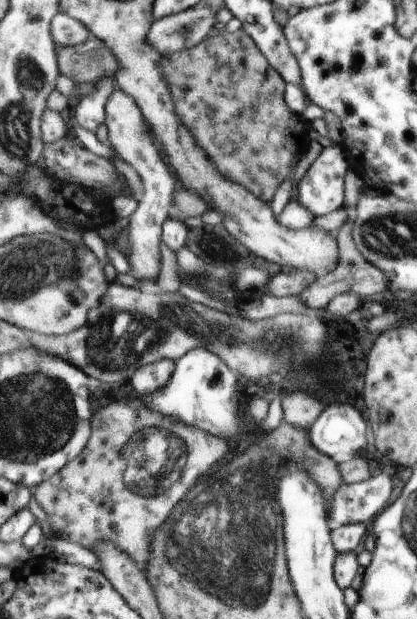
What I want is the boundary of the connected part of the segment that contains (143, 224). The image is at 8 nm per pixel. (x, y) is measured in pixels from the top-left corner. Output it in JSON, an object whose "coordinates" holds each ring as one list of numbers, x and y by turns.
{"coordinates":[[118,87,111,92,104,105,104,121,107,128,107,139,109,140,110,147,114,150,115,154,122,158,125,163,128,163,139,175,142,181,143,193,137,196,137,209,130,215,130,221,125,227,127,230,127,249,125,253,126,261,130,267,129,274,137,280,144,281,143,285,155,282,159,272,160,254,159,254,159,241,160,241,160,227,163,220,167,218,169,207,171,207,172,197,174,194,174,177,168,170,166,163,162,160,146,125,144,124,144,117,135,105,135,102,123,93]]}

